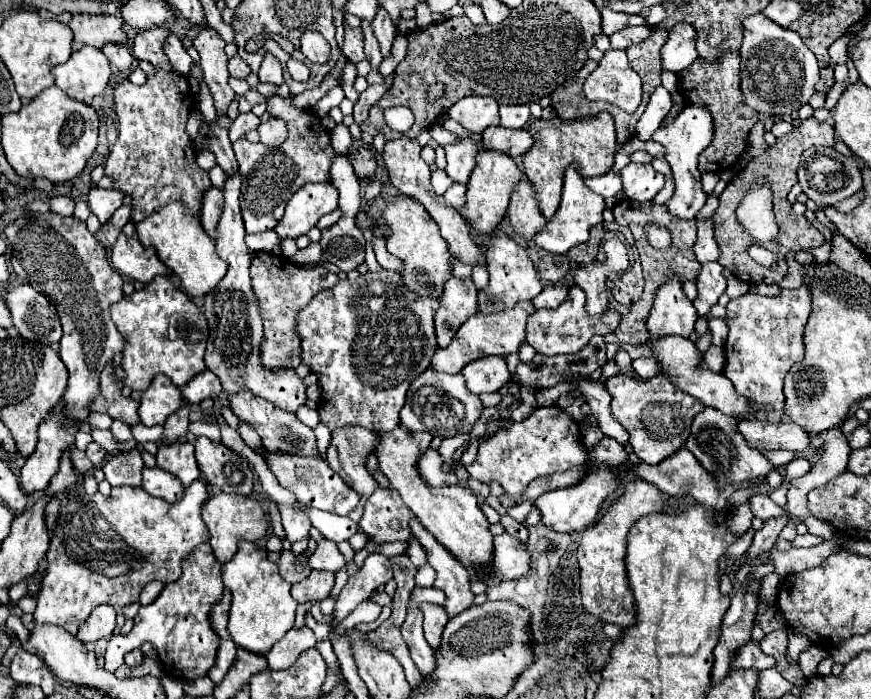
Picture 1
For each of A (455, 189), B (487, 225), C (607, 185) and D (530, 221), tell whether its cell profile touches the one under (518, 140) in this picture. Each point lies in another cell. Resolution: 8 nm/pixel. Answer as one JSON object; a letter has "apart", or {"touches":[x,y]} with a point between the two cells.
{"A":"apart","B":{"touches":[498,151]},"C":"apart","D":"apart"}

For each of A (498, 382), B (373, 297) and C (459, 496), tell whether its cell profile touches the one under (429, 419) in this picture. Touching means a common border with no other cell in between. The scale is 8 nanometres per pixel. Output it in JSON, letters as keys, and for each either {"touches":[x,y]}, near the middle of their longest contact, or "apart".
{"A":{"touches":[466,385]},"B":{"touches":[406,393]},"C":{"touches":[417,431]}}

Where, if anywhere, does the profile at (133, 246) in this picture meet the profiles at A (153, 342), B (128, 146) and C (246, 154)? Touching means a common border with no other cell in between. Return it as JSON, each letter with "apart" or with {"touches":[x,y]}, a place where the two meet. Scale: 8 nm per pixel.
{"A":{"touches":[155,277]},"B":{"touches":[156,253]},"C":"apart"}

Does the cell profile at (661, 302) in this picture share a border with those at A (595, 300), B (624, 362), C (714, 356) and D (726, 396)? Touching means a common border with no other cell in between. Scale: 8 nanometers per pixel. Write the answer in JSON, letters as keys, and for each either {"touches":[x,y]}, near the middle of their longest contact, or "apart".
{"A":"apart","B":"apart","C":"apart","D":{"touches":[672,335]}}

